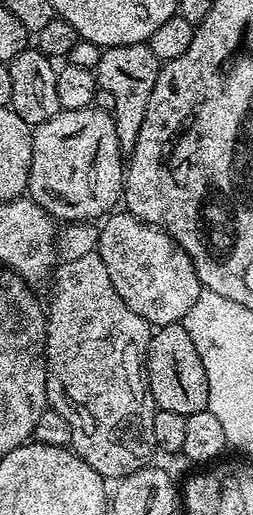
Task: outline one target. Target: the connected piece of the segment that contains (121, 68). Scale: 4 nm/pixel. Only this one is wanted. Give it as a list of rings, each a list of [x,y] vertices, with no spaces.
[[[148,43],[138,45],[110,45],[101,52],[95,67],[96,84],[110,91],[115,98],[114,120],[121,153],[131,154],[146,115],[146,103],[150,103],[150,91],[160,74],[162,62],[155,57]]]

